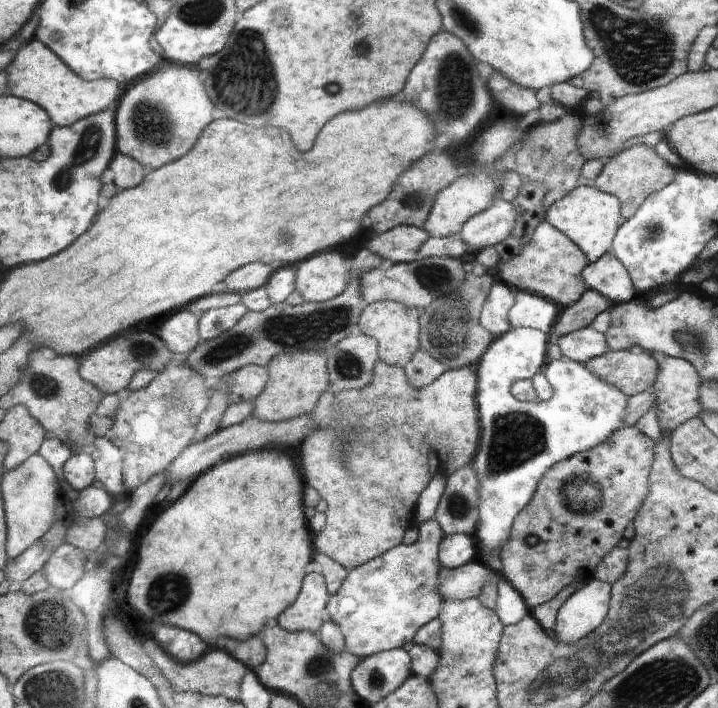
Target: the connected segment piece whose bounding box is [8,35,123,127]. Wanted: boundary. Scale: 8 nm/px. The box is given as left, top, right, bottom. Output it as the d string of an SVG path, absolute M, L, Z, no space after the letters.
M31 35L17 51L18 56L10 64L8 95L22 97L41 104L52 116L56 127L68 127L76 122L94 116L118 102L123 96L122 86L116 79L102 78L88 81L76 74L52 48L41 39Z

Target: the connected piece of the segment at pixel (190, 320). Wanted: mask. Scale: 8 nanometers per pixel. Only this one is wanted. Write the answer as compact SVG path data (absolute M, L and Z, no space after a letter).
M188 308L178 311L158 332L175 353L190 355L202 342L202 317Z

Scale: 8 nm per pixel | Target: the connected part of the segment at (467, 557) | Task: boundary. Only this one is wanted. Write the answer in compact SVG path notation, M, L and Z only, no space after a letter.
M463 533L446 535L440 545L441 567L454 569L478 558L477 543L473 536Z

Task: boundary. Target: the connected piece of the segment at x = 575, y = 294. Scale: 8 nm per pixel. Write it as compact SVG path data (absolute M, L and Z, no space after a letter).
M543 221L535 230L530 243L511 260L500 265L500 278L517 292L528 292L549 302L561 310L576 304L588 290L581 274L588 268L589 260L576 243L572 243L560 230Z

